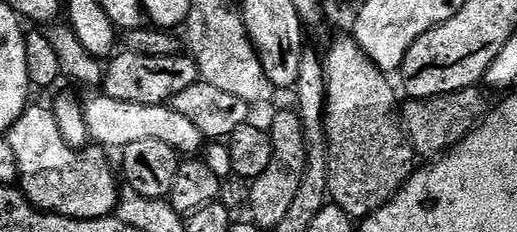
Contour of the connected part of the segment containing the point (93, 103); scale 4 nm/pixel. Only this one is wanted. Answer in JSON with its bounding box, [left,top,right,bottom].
[83,93,207,157]

